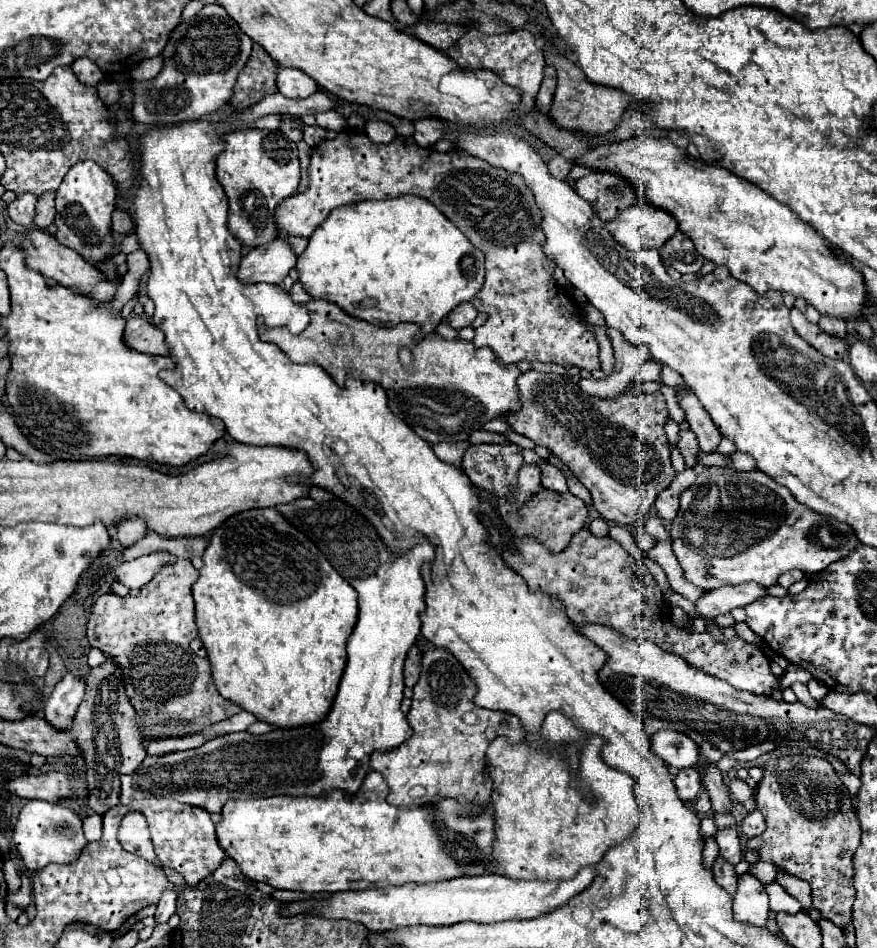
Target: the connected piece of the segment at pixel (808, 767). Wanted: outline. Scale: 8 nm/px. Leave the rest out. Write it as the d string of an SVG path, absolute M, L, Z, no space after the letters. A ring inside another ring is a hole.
M785 757L773 759L765 765L765 777L759 783L757 793L757 807L767 819L767 831L759 837L747 841L747 851L757 851L761 861L773 863L777 869L795 875L807 881L813 889L813 907L821 911L821 915L833 921L839 927L851 923L851 907L855 901L855 887L853 887L853 865L851 857L861 839L859 819L855 815L853 797L849 795L847 787L843 785L841 777L835 773L833 765L823 757Z

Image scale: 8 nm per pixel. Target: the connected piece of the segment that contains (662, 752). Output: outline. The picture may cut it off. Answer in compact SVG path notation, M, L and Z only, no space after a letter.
M671 729L659 731L651 739L651 749L657 757L665 761L667 767L689 769L697 765L697 757L699 757L697 743L691 737L685 737L683 733Z

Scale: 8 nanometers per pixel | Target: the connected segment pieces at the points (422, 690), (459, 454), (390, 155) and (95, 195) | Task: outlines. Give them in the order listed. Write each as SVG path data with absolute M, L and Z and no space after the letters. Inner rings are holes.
M433 647L423 653L421 677L417 685L413 687L413 705L411 705L411 711L407 713L407 721L413 729L413 735L407 741L403 741L399 747L389 749L389 751L377 751L371 757L371 769L379 771L387 779L387 785L391 789L387 799L393 805L425 805L447 795L459 799L461 803L473 803L475 805L473 809L477 811L485 803L489 803L493 783L487 775L485 751L489 743L499 735L499 731L507 735L511 743L517 743L525 737L525 729L521 721L511 713L489 711L489 709L477 707L473 703L475 693L477 693L475 681L467 675L465 667L457 659L453 659L453 655L447 649Z
M471 441L437 443L437 445L433 445L433 449L435 449L435 455L437 455L441 461L445 461L445 463L455 465L455 467L461 469L461 459L463 459L465 449L469 449L469 445L471 445Z
M342 131L331 141L323 141L313 147L309 163L309 187L303 193L285 197L275 209L277 231L309 239L313 231L327 219L327 215L343 205L351 205L363 199L393 199L407 193L417 193L429 199L445 217L449 217L469 241L483 251L485 255L485 283L481 291L471 299L471 303L489 315L489 319L475 329L473 345L489 347L497 355L497 361L503 365L517 365L519 361L541 361L557 365L573 365L579 369L599 369L599 345L591 329L583 323L579 309L573 301L563 301L559 287L555 285L551 273L555 263L545 257L543 243L545 233L541 229L541 213L533 201L533 193L525 187L519 175L511 175L505 169L491 167L483 159L477 159L469 153L447 151L435 153L419 147L411 137L397 137L391 143L377 145L371 143L367 135L357 135Z
M79 161L73 165L55 197L57 203L57 241L61 241L65 247L81 253L85 261L97 263L111 255L113 251L113 239L111 239L111 213L115 209L115 183L109 177L105 169L101 169L95 161Z

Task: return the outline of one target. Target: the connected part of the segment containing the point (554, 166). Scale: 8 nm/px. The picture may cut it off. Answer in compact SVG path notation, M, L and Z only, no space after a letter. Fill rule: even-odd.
M555 155L549 163L547 163L547 167L549 167L549 173L553 175L553 177L557 177L557 179L567 179L567 175L569 175L569 171L573 169L573 161L569 161L569 159L565 159L563 155Z

